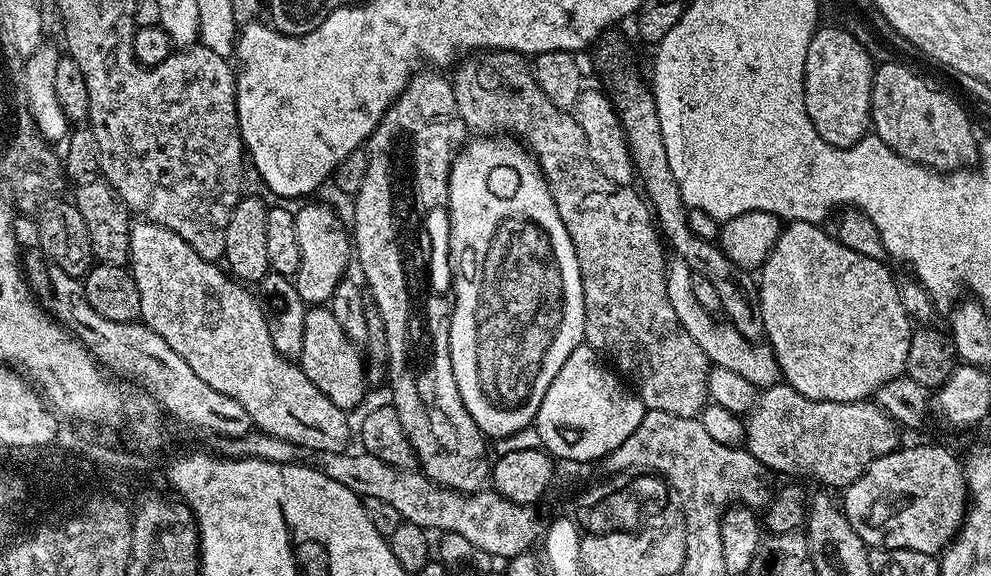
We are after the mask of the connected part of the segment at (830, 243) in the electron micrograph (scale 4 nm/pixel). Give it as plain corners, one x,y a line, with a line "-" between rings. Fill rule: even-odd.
793,220
781,231
778,242
772,247
772,253
764,260
764,263
760,265
758,269
758,291
760,293
760,317
764,323
764,334
766,337
766,343
771,348
772,353
776,356
776,361
780,367
780,375
783,383
789,384
794,390
798,390
798,394
802,394
806,398
811,400
821,400
822,402
854,402
855,400
868,400
869,398
875,397
876,392
886,382
890,382
894,378
905,375
905,368
907,366
907,355
910,354
910,346
913,337
914,324
910,319
907,310
903,308
903,304
900,301
900,289
898,287
898,280
892,277
892,272
887,268
885,261
875,260
874,258
864,257
857,250
852,250
848,246
843,245
840,240
836,238
831,231
823,232
825,229
819,224
811,224
810,222
802,222
801,220

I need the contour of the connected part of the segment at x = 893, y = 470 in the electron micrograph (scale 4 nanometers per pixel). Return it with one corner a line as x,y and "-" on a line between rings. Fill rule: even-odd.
920,444
917,448
900,446
890,454
879,456
855,482
843,489
842,496
842,511
848,525
869,549
905,548
929,554
939,553
956,539
969,503
961,457
936,444

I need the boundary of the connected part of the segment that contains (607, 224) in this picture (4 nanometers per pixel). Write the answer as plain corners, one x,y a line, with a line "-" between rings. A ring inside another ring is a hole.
495,50
485,51
483,56
484,60
479,60
479,55
472,54
455,65
456,76
451,77
454,102
458,102
460,116
473,133
484,138
493,134
511,134
527,145
539,164
540,173
566,226
566,234
570,234
578,254
586,306
585,341
601,357
607,358
621,377
631,381
645,409
695,417
704,400
706,404
709,399
710,361
702,346
698,346
698,342
686,334
682,322
678,322
678,314
674,314
674,306
670,306
670,298
666,298
666,244
654,223
645,197
639,191
636,193
635,187
610,182
610,178
606,178
598,166
594,166
582,126
578,126
571,111
554,106
554,102
546,98
529,65
528,68
524,65
527,64
525,57

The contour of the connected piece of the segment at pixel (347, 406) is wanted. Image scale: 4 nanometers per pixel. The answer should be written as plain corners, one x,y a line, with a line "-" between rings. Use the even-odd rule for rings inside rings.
312,306
306,314
306,324
302,330
302,354
299,358
300,369
338,406
346,413
351,413
364,400
364,388
366,389
366,364
362,359
362,352
357,345
338,326
334,319
331,307

